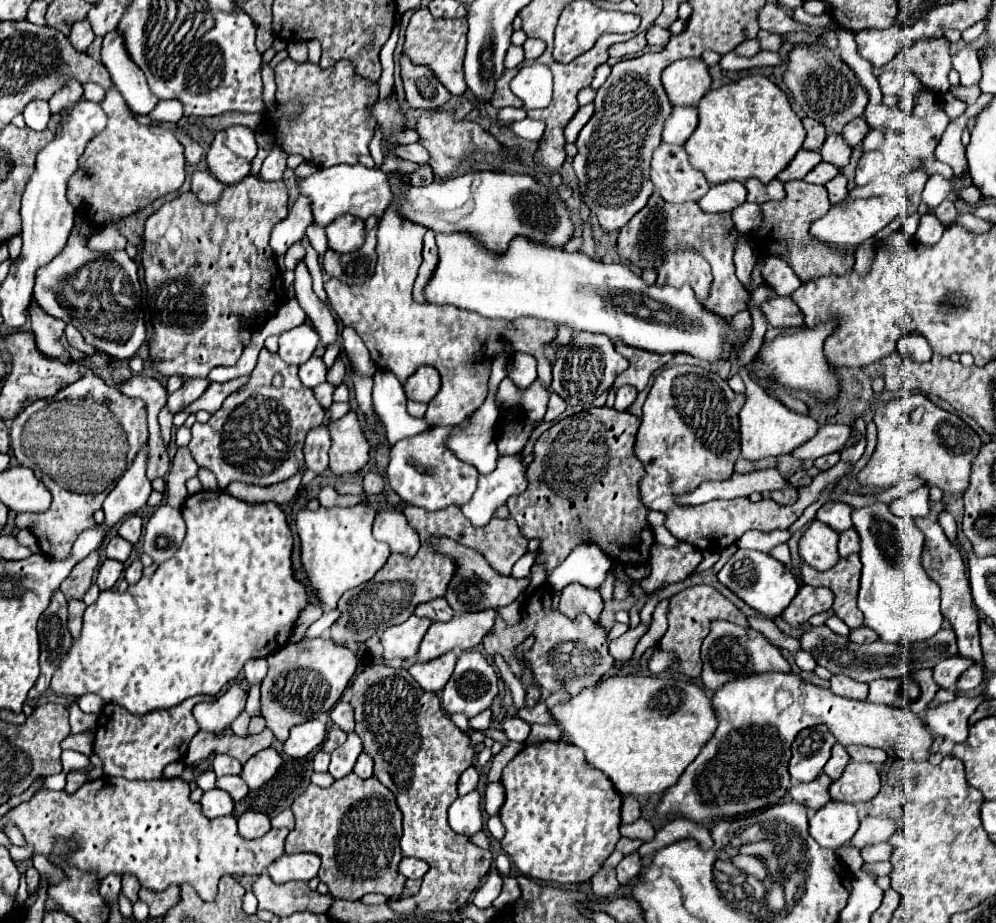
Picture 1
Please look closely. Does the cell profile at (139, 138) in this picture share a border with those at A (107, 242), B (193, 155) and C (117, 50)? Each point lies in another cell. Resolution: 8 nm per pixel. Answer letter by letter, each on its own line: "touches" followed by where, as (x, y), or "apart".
A: touches (100, 227)
B: touches (181, 144)
C: touches (123, 97)

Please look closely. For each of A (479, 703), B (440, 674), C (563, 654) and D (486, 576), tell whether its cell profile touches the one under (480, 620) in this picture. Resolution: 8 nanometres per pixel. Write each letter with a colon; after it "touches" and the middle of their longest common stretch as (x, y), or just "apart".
A: touches (465, 649)
B: touches (438, 656)
C: touches (487, 631)
D: touches (476, 611)

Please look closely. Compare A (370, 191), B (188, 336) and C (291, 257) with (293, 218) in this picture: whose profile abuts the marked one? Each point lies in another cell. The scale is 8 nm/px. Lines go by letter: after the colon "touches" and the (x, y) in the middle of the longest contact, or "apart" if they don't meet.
A: touches (311, 205)
B: touches (271, 233)
C: touches (290, 246)

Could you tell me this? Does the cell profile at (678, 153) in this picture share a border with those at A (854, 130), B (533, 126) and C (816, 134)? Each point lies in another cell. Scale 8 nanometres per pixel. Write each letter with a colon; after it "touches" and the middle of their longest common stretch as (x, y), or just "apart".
A: apart
B: apart
C: apart

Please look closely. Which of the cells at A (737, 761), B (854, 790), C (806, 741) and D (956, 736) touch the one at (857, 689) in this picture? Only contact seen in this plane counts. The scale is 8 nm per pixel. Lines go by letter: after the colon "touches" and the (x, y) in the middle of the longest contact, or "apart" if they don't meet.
A: touches (845, 696)
B: apart
C: apart
D: apart

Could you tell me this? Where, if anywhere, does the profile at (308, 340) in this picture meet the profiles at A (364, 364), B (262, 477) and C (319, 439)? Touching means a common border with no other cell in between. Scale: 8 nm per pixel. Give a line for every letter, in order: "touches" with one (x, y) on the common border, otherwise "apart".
A: apart
B: touches (286, 362)
C: apart

